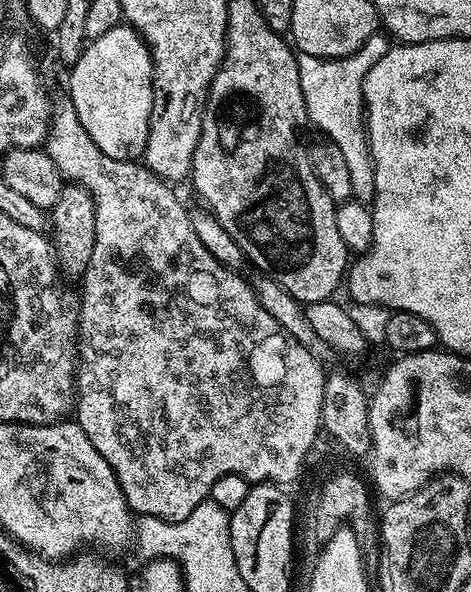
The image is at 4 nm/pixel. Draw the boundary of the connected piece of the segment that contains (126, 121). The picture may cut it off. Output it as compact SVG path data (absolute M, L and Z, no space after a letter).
M127 24L116 26L106 36L91 39L82 56L70 68L68 90L72 93L70 104L76 109L76 118L86 128L90 140L98 144L106 156L127 162L139 159L146 148L148 125L152 115L152 54L144 39Z

